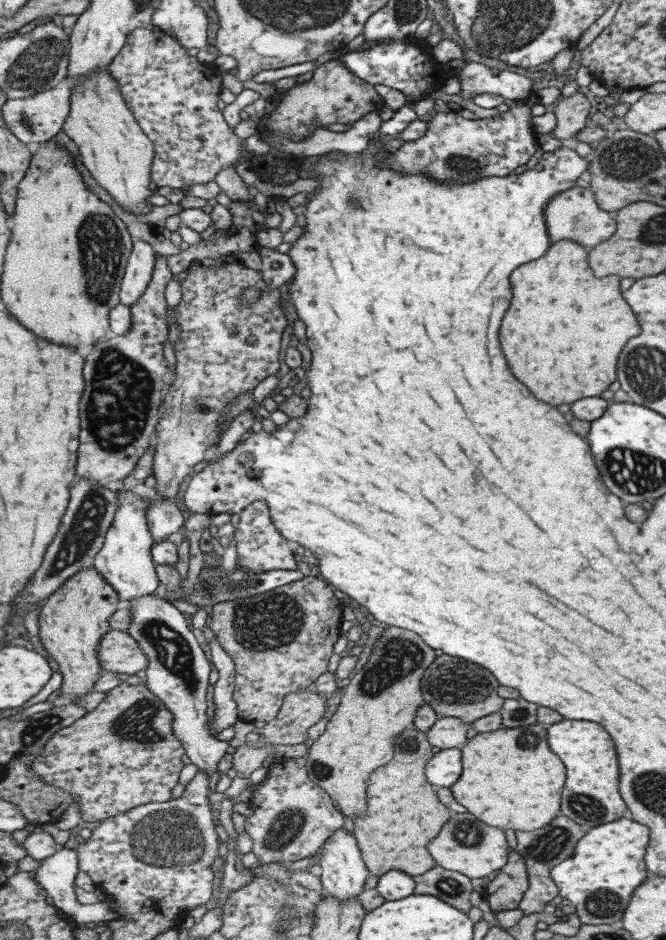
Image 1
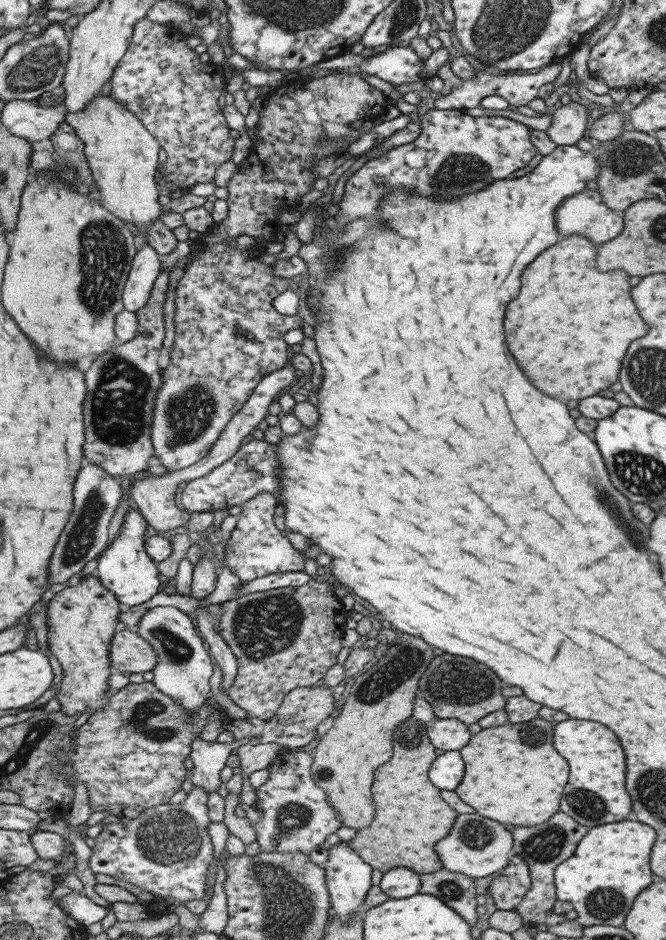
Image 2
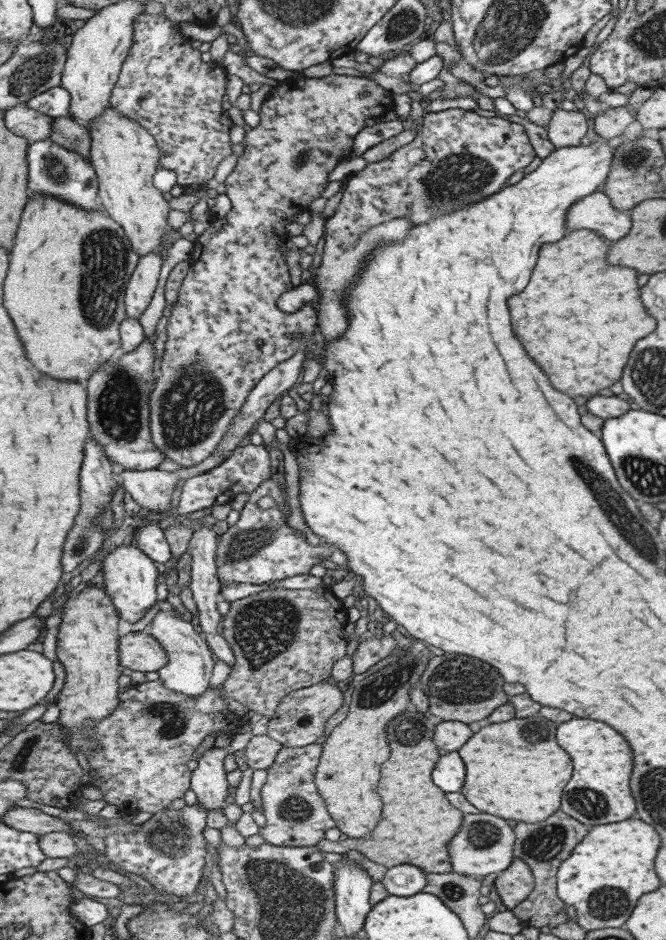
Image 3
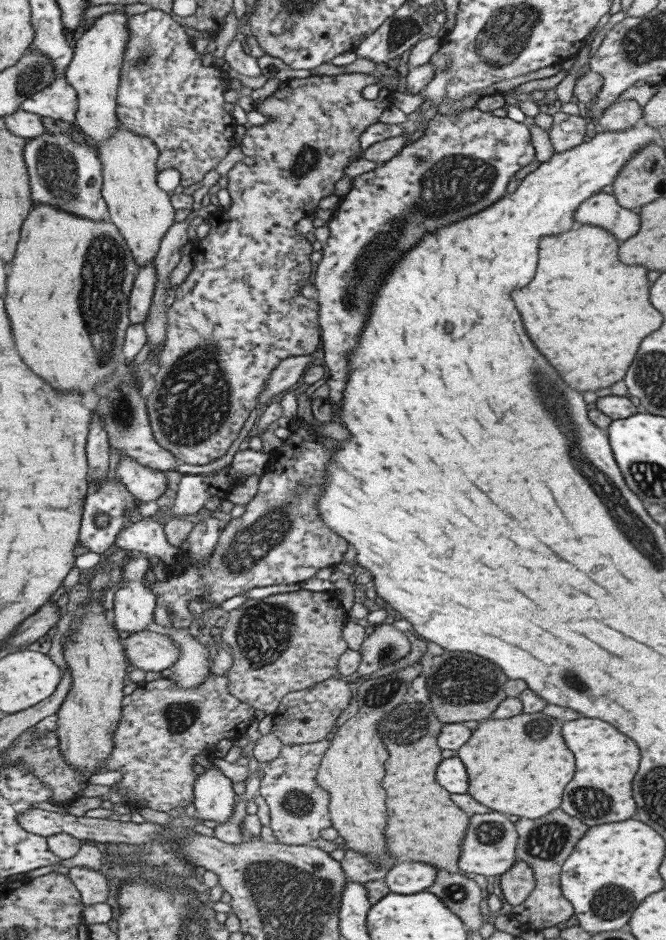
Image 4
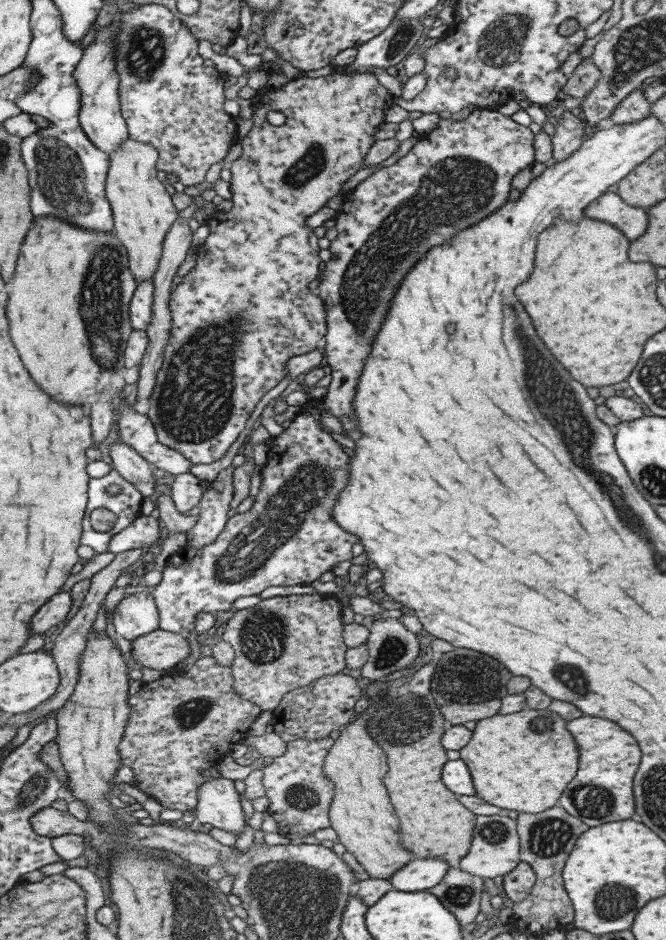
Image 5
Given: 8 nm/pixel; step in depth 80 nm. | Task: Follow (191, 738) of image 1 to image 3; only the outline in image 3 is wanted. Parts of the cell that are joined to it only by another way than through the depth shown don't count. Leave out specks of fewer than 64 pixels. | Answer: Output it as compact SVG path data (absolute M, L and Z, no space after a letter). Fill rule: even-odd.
M174 609L167 612L159 610L151 620L148 634L163 647L167 655L167 664L156 671L158 679L167 690L180 692L185 696L199 696L208 688L214 666L212 653L189 622L181 620ZM233 734L230 743L224 748L211 747L199 754L197 767L191 771L190 789L194 792L197 802L208 810L221 809L230 803L227 795L227 781L223 768L224 759L228 754L240 753L252 734Z

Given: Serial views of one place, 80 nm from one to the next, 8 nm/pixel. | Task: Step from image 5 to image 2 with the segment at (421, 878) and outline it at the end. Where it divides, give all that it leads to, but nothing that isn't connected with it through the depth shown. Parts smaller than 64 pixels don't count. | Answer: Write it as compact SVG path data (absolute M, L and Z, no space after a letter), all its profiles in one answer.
M391 868L382 874L378 887L388 898L407 898L417 893L420 885L418 876L407 868Z

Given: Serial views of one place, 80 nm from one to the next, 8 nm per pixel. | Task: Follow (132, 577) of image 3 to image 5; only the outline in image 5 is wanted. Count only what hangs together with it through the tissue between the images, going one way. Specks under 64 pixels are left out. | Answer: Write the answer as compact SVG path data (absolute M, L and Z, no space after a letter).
M145 592L123 598L113 609L112 618L115 633L130 642L159 629L159 614L154 600Z

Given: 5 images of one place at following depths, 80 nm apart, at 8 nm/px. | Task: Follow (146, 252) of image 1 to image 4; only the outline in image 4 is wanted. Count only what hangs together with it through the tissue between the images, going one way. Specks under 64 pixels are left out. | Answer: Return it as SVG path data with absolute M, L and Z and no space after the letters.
M149 261L138 268L128 294L128 319L131 323L144 322L152 301L155 283L155 267Z

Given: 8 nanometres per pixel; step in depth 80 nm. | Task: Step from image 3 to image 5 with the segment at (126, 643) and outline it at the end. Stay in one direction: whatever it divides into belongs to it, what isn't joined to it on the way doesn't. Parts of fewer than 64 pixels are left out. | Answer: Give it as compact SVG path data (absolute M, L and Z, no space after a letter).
M160 629L143 634L130 642L130 657L142 668L167 672L175 670L176 664L190 654L185 634Z

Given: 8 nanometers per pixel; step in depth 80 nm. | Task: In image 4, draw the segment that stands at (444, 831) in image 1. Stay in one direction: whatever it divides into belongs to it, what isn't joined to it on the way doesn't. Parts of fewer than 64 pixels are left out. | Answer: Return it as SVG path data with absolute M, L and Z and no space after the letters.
M496 810L487 814L472 814L468 818L467 828L460 842L457 868L461 872L481 874L481 876L500 876L517 861L514 850L518 834L514 824L503 813Z

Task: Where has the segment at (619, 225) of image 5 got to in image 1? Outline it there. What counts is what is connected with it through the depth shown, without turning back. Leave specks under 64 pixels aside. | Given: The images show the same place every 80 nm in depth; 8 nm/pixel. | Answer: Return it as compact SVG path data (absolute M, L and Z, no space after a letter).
M575 185L570 189L562 190L561 193L555 194L551 200L546 202L543 210L543 220L550 245L557 241L569 240L588 249L595 247L597 244L602 244L615 232L615 221L612 212L601 210L597 206L593 193L589 188Z

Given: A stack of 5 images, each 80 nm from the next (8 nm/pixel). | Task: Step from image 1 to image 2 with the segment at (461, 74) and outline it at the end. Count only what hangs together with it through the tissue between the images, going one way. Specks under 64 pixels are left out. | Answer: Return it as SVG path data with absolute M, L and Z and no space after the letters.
M555 62L549 64L543 69L539 69L537 73L533 74L519 74L519 72L503 72L497 75L484 72L483 70L474 70L474 77L461 81L456 89L452 90L448 95L439 95L439 99L434 98L435 110L459 110L465 111L469 108L475 108L479 106L481 98L489 95L497 95L504 98L509 105L514 107L527 106L528 102L531 102L533 98L536 98L537 90L545 83L555 80L560 70L560 63Z

